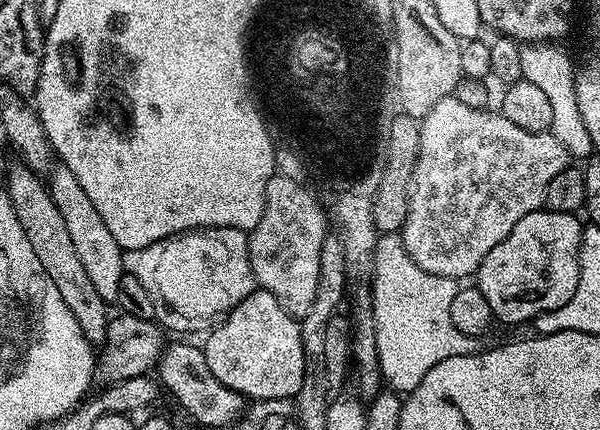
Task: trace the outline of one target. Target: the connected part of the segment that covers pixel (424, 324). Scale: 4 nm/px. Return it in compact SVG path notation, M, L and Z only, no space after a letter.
M383 232L379 235L374 251L370 297L378 361L387 389L409 394L424 382L424 374L428 374L432 366L444 362L444 358L479 351L479 337L460 334L460 330L452 326L452 298L456 298L459 287L459 281L451 276L420 270L402 245L399 233Z

